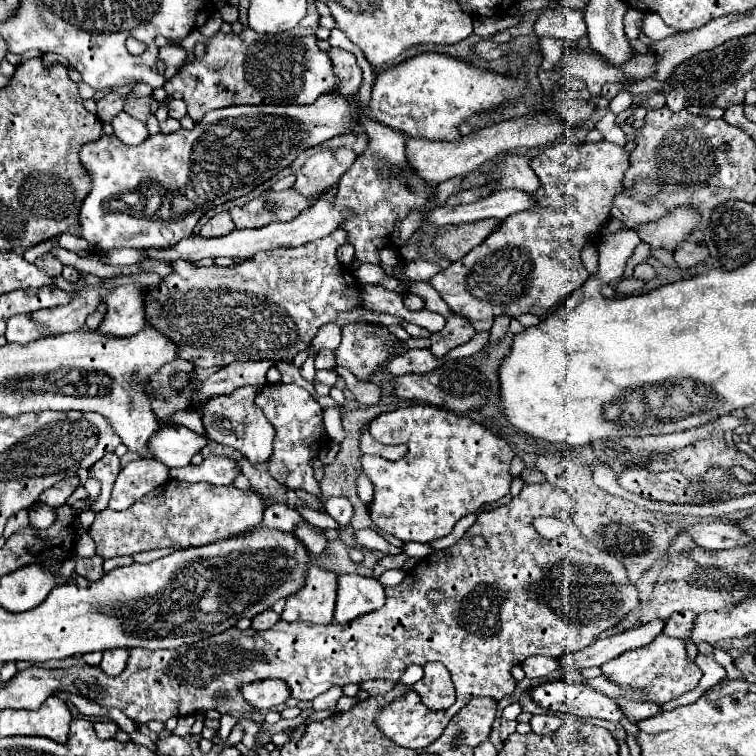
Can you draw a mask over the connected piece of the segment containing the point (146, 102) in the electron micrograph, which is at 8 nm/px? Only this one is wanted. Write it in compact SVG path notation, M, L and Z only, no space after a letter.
M144 97L144 99L128 99L126 105L124 105L124 111L130 113L134 119L140 119L140 121L146 121L148 119L148 111L150 111L150 101L152 97Z

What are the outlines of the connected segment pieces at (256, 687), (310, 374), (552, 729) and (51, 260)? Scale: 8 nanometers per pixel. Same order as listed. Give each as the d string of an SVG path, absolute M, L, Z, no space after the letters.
M274 679L242 685L240 693L246 703L250 703L254 709L260 709L260 711L276 707L290 697L290 689L286 689L286 683L274 681Z
M310 351L310 355L308 355L308 359L302 363L302 367L300 367L300 373L302 373L302 377L304 379L308 379L308 381L314 381L314 373L316 373L316 369L314 369L314 359L316 359L316 351Z
M544 713L544 715L532 715L532 721L530 721L530 727L534 733L538 735L552 735L560 729L562 721L552 715L552 713Z
M44 253L44 255L40 255L38 259L36 259L36 263L34 263L40 271L44 271L44 273L48 273L50 277L56 277L56 275L60 275L62 273L62 263L56 259L56 257L52 257L50 253Z

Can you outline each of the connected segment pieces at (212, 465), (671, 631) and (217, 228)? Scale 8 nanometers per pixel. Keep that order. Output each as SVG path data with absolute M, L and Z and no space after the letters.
M208 457L200 465L186 465L182 469L170 469L170 477L176 481L188 481L188 483L206 481L212 485L232 485L238 473L240 473L238 463L226 457Z
M674 613L674 617L670 617L670 619L666 621L664 635L678 637L678 639L686 639L686 637L692 633L694 619L696 619L694 613Z
M222 211L218 215L214 215L206 225L202 225L200 229L200 237L222 237L232 233L236 227L232 223L232 217L228 211Z

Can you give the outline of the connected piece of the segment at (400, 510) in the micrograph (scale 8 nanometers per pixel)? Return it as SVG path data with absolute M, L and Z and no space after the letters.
M410 405L390 413L378 415L370 423L370 435L384 445L406 445L408 453L398 461L386 461L382 457L364 455L362 467L374 485L374 501L370 507L372 521L386 533L398 537L400 541L428 543L432 539L444 537L452 527L468 513L478 513L486 503L494 503L510 493L510 461L514 457L510 445L494 435L490 429L474 423L464 415L456 415L448 409L434 405Z

